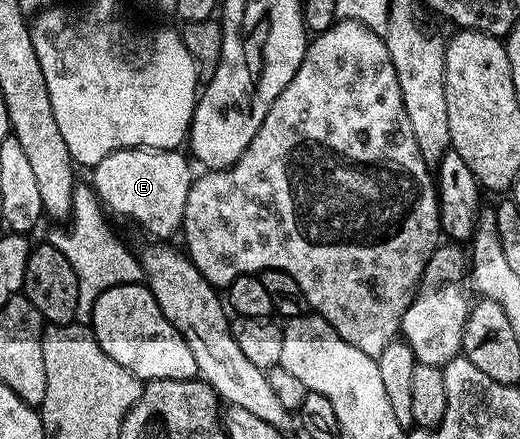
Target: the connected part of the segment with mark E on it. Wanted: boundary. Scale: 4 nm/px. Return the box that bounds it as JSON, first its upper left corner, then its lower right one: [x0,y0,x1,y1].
[90,149,194,239]

